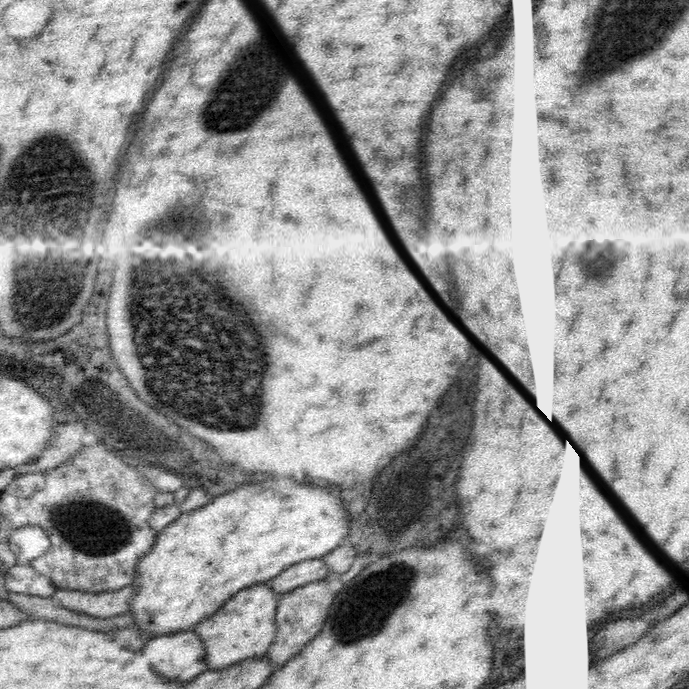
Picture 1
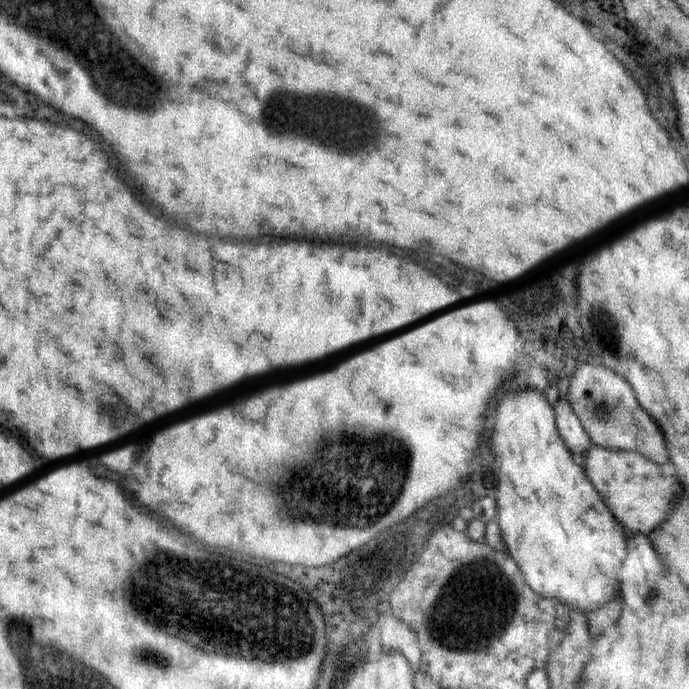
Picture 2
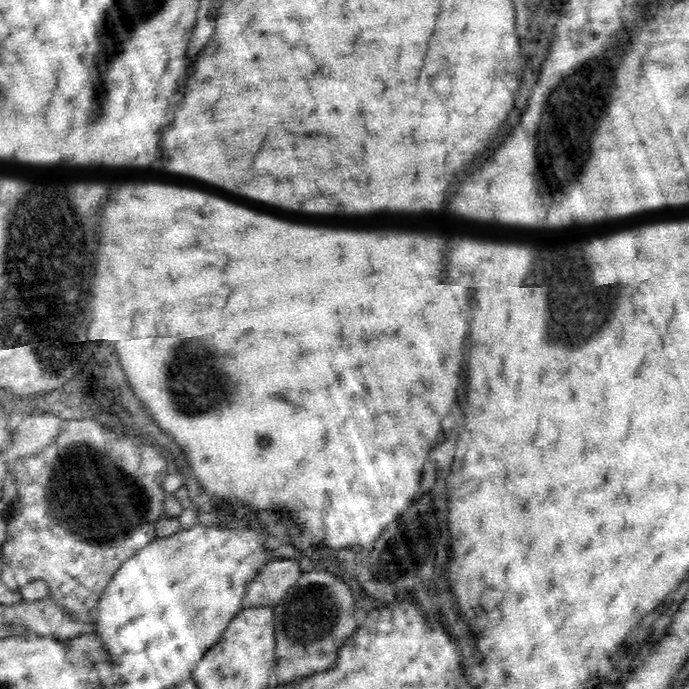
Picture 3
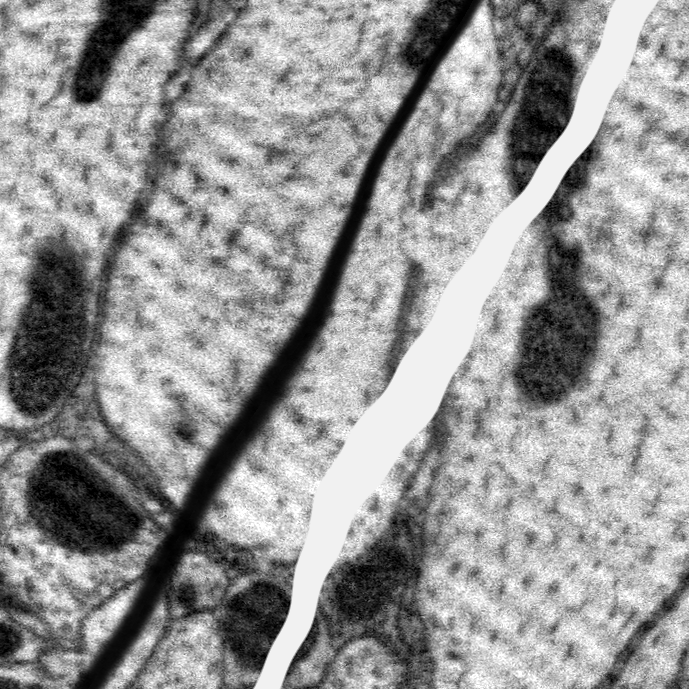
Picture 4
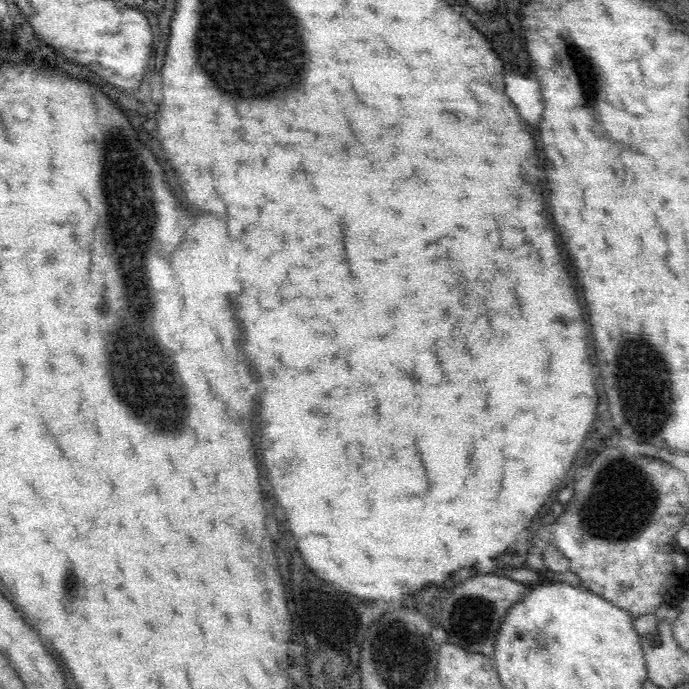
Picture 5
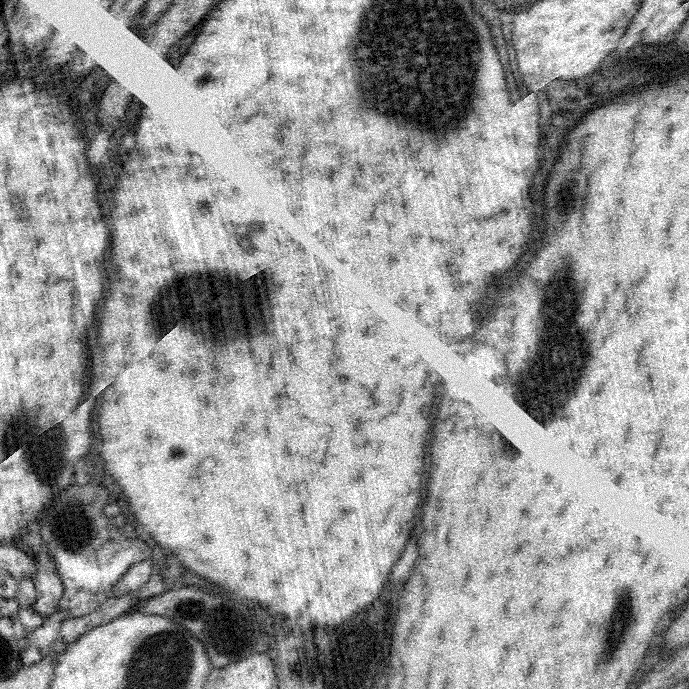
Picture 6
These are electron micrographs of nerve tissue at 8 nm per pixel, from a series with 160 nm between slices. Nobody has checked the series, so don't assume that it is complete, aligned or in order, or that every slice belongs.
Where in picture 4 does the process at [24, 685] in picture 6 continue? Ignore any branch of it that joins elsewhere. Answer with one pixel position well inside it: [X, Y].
[65, 663]

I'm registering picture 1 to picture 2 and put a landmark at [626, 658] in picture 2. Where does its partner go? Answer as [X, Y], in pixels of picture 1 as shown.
[66, 670]

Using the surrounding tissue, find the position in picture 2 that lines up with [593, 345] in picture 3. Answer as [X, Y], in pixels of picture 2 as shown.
[408, 126]

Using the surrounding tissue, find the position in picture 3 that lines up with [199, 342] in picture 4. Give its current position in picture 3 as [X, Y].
[178, 318]

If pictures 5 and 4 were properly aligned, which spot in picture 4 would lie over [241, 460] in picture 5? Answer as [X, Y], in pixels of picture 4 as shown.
[446, 459]

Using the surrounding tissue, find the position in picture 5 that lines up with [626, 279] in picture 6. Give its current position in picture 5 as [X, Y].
[82, 311]

